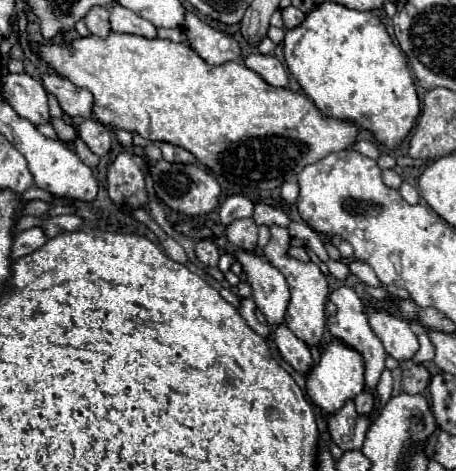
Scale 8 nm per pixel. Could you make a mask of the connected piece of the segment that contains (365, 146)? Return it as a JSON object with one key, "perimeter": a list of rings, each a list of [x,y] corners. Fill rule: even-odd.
{"perimeter":[[[354,142],[352,148],[354,148],[356,152],[362,152],[362,156],[368,156],[368,158],[374,158],[374,160],[380,156],[378,146],[372,144],[372,142]]]}

